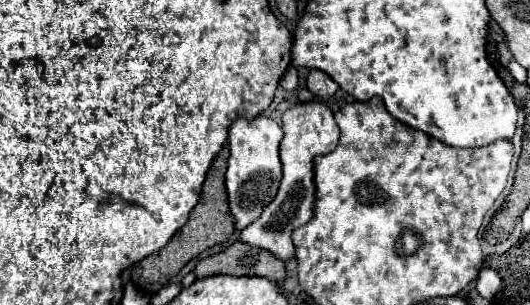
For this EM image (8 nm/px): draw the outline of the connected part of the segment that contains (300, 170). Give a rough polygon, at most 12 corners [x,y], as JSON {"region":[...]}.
{"region":[[320,101],[282,115],[280,189],[240,241],[296,257],[316,203],[314,157],[340,131]]}

